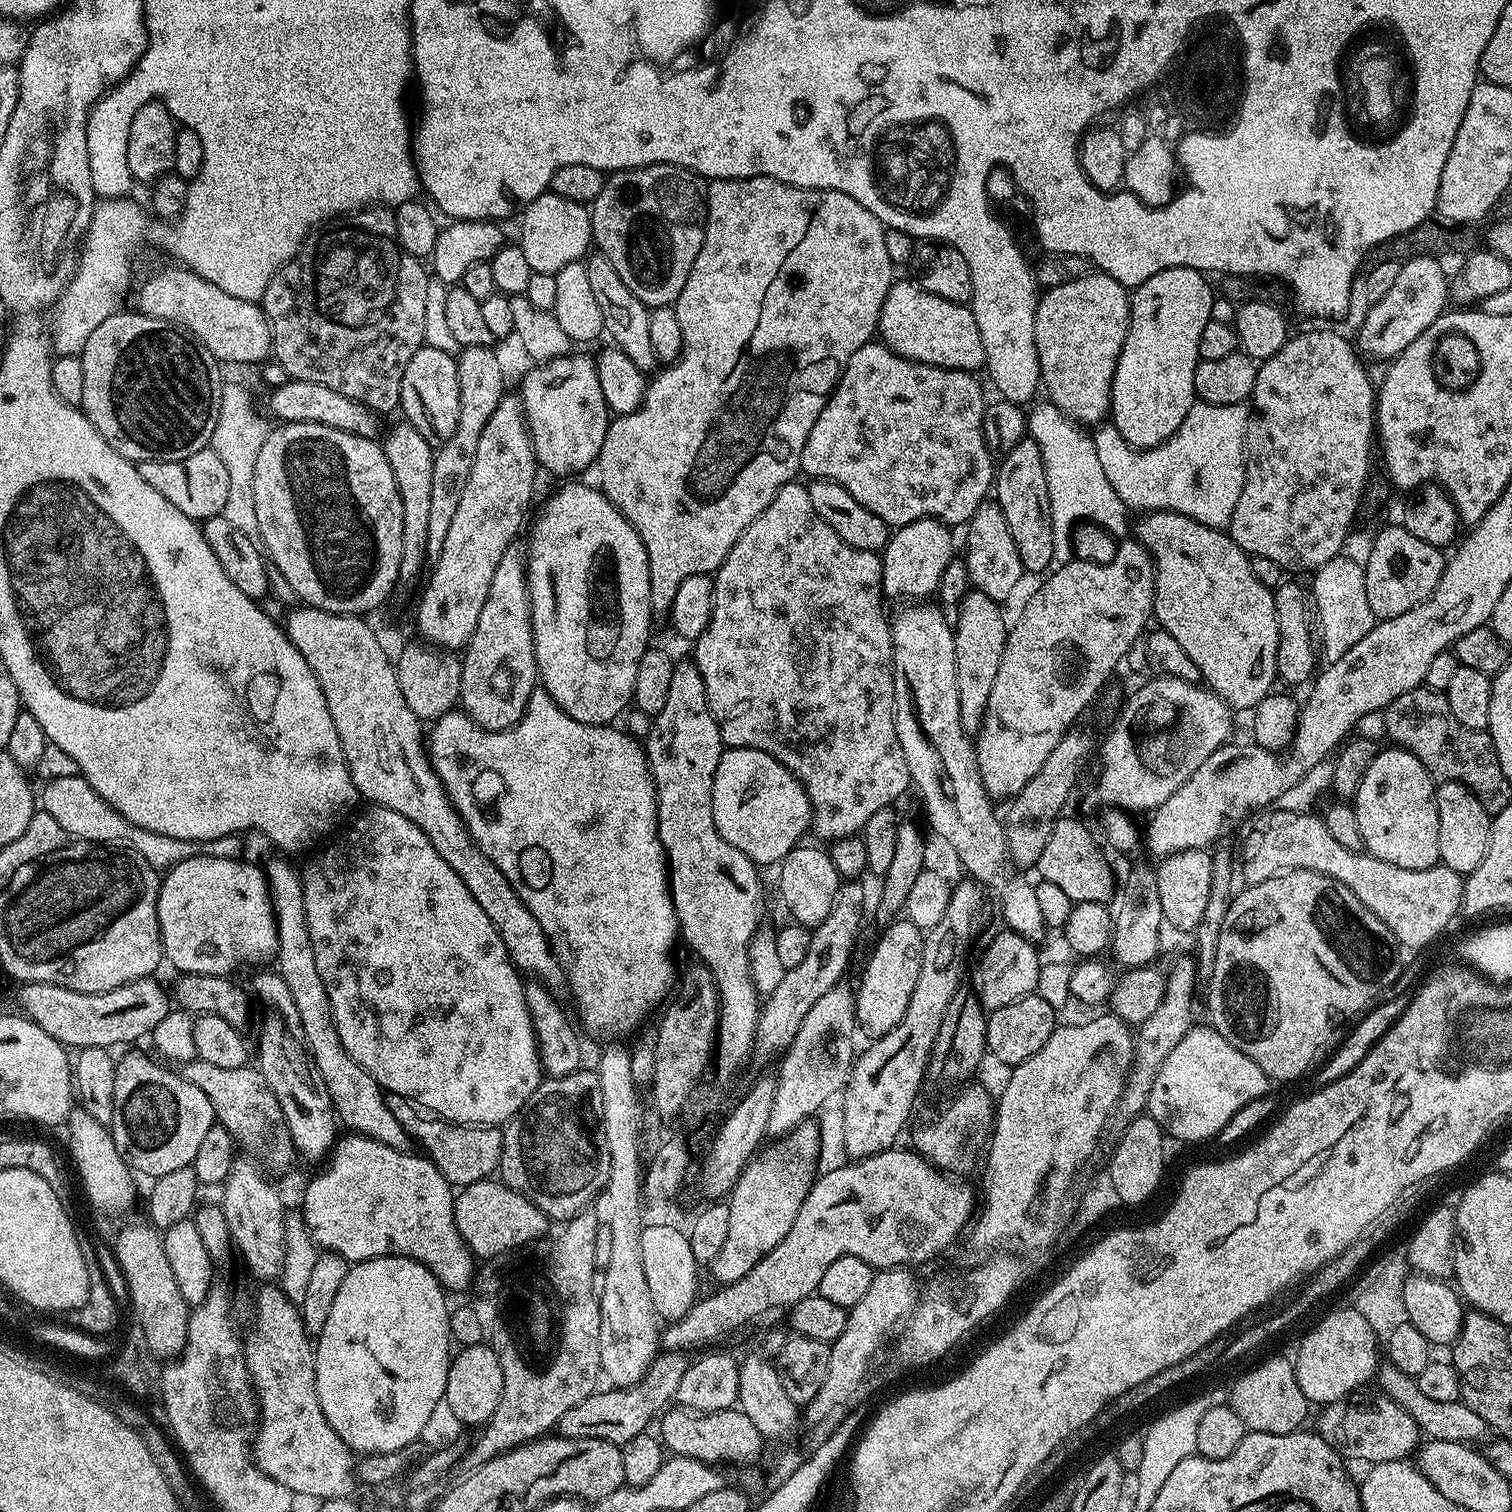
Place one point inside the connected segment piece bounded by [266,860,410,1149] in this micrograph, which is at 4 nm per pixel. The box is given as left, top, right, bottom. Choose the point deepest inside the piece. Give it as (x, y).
(359, 1100)

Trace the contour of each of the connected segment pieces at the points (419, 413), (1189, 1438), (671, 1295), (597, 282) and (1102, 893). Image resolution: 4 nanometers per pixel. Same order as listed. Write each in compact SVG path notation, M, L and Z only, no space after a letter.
M430 347L419 348L406 362L406 370L402 374L402 394L400 395L399 411L404 412L403 419L426 438L426 442L433 446L444 444L458 427L458 414L460 413L460 395L458 394L458 366L457 357L446 350L438 350Z
M1208 1392L1205 1396L1196 1396L1193 1400L1188 1400L1185 1404L1180 1404L1177 1408L1172 1408L1169 1412L1164 1412L1148 1429L1142 1432L1144 1441L1142 1442L1142 1463L1134 1474L1134 1480L1140 1487L1141 1505L1147 1506L1162 1490L1162 1482L1170 1478L1170 1473L1174 1471L1174 1466L1182 1462L1182 1458L1190 1458L1197 1455L1196 1442L1198 1440L1198 1422L1202 1422L1202 1414L1210 1410L1216 1404L1225 1403L1226 1396L1220 1392Z
M649 1223L642 1230L642 1267L646 1270L646 1286L650 1286L650 1298L654 1301L654 1310L656 1311L657 1317L661 1321L671 1322L682 1318L685 1314L696 1305L698 1299L698 1291L696 1292L696 1287L699 1286L700 1280L696 1277L696 1271L698 1271L698 1265L696 1259L694 1258L694 1250L690 1250L690 1242L688 1241L687 1235L683 1231L679 1232L672 1224L652 1224Z
M599 250L593 251L583 263L586 266L590 286L594 290L594 298L598 298L598 307L602 309L604 332L612 339L609 341L615 347L620 348L622 354L626 354L630 358L630 362L634 362L634 366L638 366L638 370L642 370L646 374L655 373L658 361L654 354L654 345L650 342L649 305L642 303L632 293L630 286L626 286L626 282L622 282L621 276L618 275L618 270L614 270L610 258L603 256Z
M1061 818L1056 821L1054 830L1050 830L1050 839L1046 841L1046 847L1042 849L1042 854L1036 860L1034 868L1035 871L1040 871L1038 874L1040 880L1052 882L1054 886L1060 887L1065 892L1066 898L1070 898L1075 903L1098 902L1103 904L1113 899L1118 888L1118 880L1112 877L1112 868L1108 865L1107 858L1104 857L1105 849L1101 848L1096 845L1091 830L1082 821Z

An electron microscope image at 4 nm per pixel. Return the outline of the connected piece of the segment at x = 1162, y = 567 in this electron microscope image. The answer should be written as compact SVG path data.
M1146 512L1139 517L1141 520L1134 524L1134 536L1143 544L1144 549L1152 555L1152 564L1156 568L1156 585L1154 586L1154 602L1152 610L1154 620L1159 627L1168 631L1174 639L1186 649L1186 654L1190 654L1194 666L1198 666L1200 679L1212 691L1217 692L1221 698L1233 710L1245 708L1251 710L1256 707L1262 698L1266 698L1272 691L1272 683L1277 683L1276 674L1276 655L1278 654L1278 618L1274 614L1274 598L1272 597L1273 589L1267 588L1258 578L1254 578L1252 562L1247 552L1238 547L1232 541L1232 537L1227 531L1219 528L1211 528L1202 522L1194 522L1194 518L1186 518L1186 514L1177 512Z

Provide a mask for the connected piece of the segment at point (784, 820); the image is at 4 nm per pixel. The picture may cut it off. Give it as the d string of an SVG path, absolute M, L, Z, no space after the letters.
M725 747L718 758L718 770L712 783L712 809L714 810L714 826L718 826L718 834L730 842L742 854L752 859L757 866L763 864L779 865L788 856L792 848L803 841L804 835L809 835L812 823L812 803L799 778L786 766L782 766L770 754L753 748Z

